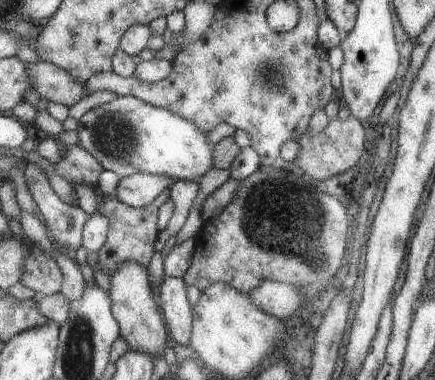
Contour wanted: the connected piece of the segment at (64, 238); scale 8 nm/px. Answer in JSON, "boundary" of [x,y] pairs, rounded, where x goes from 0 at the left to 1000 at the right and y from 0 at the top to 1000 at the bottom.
{"boundary":[[[85,432],[60,434],[57,468],[76,529],[101,568],[103,597],[124,624],[124,637],[152,655],[152,663],[177,661],[189,650],[191,600],[207,568],[179,542],[147,534],[124,508],[113,471]]]}

